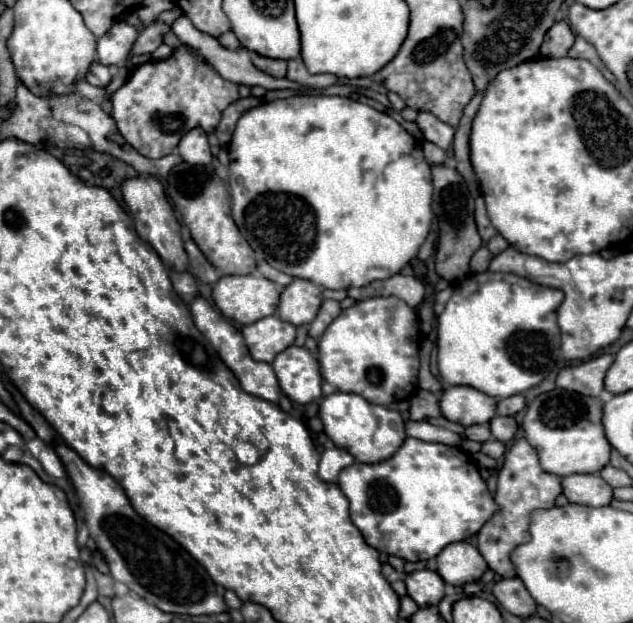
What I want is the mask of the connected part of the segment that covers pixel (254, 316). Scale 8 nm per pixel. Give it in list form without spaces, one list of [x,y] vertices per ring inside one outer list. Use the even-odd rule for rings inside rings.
[[[248,274],[248,276],[222,276],[212,286],[212,298],[214,298],[216,308],[226,318],[230,318],[242,326],[276,314],[280,292],[282,292],[282,286],[274,284],[272,280],[268,280],[264,276],[252,276],[252,274]]]

